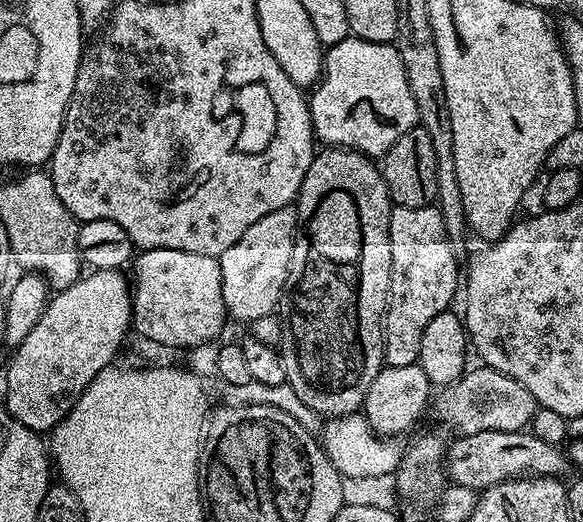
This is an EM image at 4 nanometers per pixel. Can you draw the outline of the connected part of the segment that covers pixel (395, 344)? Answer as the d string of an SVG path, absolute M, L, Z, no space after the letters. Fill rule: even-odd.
M435 205L430 207L396 207L392 206L389 221L391 234L391 298L387 301L387 313L383 324L383 361L386 366L413 365L418 363L421 353L421 333L425 333L425 325L437 317L437 313L448 310L452 306L451 298L455 290L461 287L461 265L452 243L447 239L442 213Z

